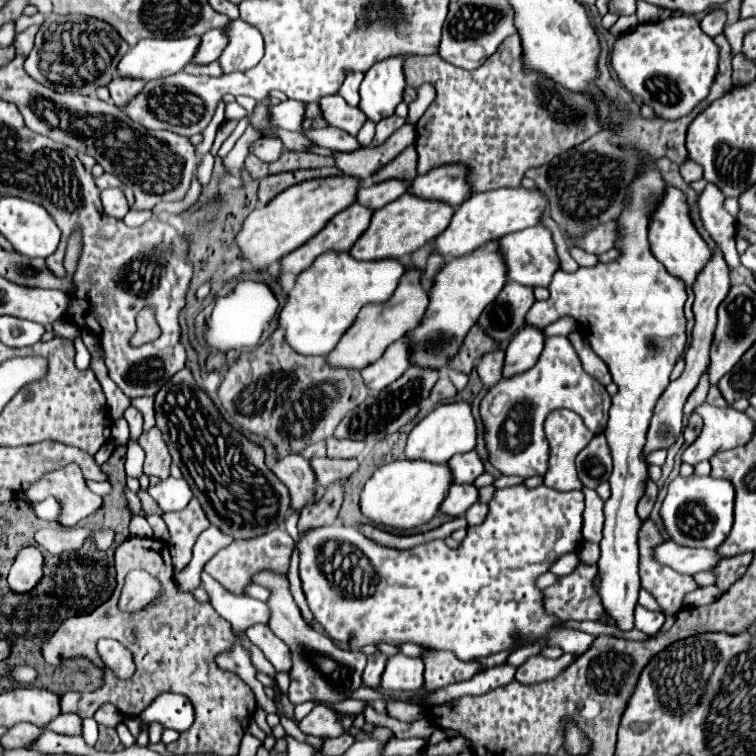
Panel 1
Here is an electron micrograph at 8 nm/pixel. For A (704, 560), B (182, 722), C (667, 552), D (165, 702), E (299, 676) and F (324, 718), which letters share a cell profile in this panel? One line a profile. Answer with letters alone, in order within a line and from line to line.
A C
B D
E
F

